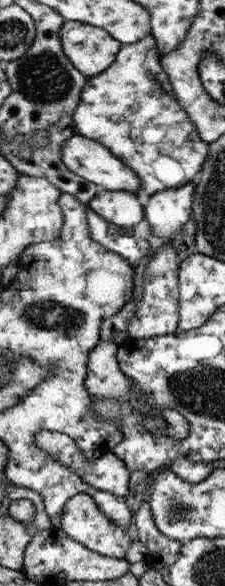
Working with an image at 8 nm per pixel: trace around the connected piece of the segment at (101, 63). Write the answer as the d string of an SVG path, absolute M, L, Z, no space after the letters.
M68 20L61 35L65 53L89 77L111 68L125 45L107 29L77 20Z

